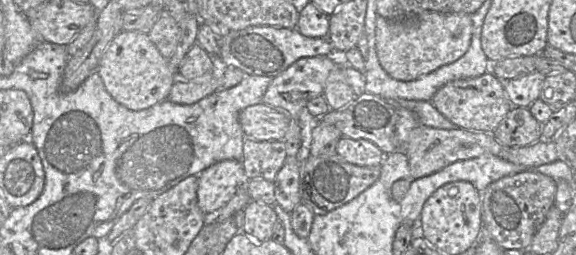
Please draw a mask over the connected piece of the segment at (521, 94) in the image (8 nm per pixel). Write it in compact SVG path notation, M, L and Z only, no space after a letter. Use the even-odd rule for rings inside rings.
M538 71L504 82L505 91L513 107L528 108L539 99L545 75Z

